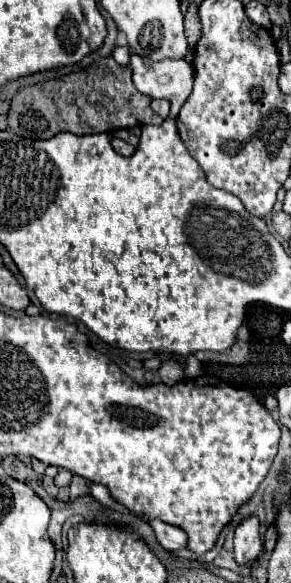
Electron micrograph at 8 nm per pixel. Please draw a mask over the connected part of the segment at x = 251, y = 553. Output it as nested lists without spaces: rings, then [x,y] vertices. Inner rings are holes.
[[[249,516],[247,520],[243,520],[237,530],[235,530],[235,538],[233,538],[233,554],[237,564],[241,566],[249,566],[253,562],[257,562],[261,550],[263,550],[263,542],[259,538],[259,520],[255,516]]]

